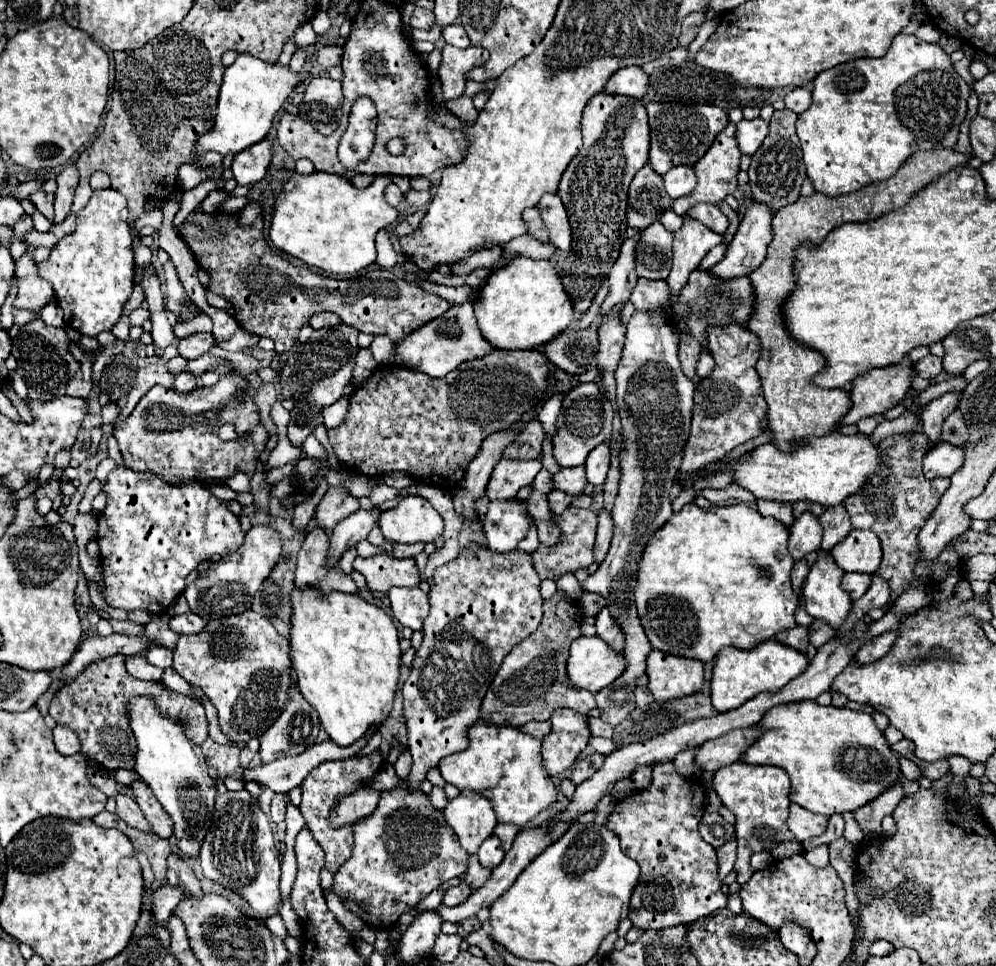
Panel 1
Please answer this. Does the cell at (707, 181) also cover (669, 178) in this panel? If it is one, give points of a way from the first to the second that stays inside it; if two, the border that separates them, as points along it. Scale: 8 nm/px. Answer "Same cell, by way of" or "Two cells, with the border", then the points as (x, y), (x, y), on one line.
Two cells, with the border (672, 200), (687, 197), (696, 188), (697, 179), (693, 167)

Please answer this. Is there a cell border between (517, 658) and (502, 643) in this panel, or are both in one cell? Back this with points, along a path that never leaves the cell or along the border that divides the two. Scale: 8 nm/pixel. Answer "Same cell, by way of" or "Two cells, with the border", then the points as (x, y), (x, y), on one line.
Two cells, with the border (490, 687), (500, 665), (503, 663), (504, 657), (522, 639), (526, 639), (526, 637), (535, 633), (540, 625)

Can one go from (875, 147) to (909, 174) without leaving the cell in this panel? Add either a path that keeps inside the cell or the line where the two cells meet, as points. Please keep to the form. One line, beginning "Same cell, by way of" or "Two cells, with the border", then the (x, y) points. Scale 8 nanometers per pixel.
Two cells, with the border (847, 195), (859, 191), (862, 187), (866, 187), (866, 185), (871, 185), (878, 181), (887, 181), (916, 153), (954, 148)

